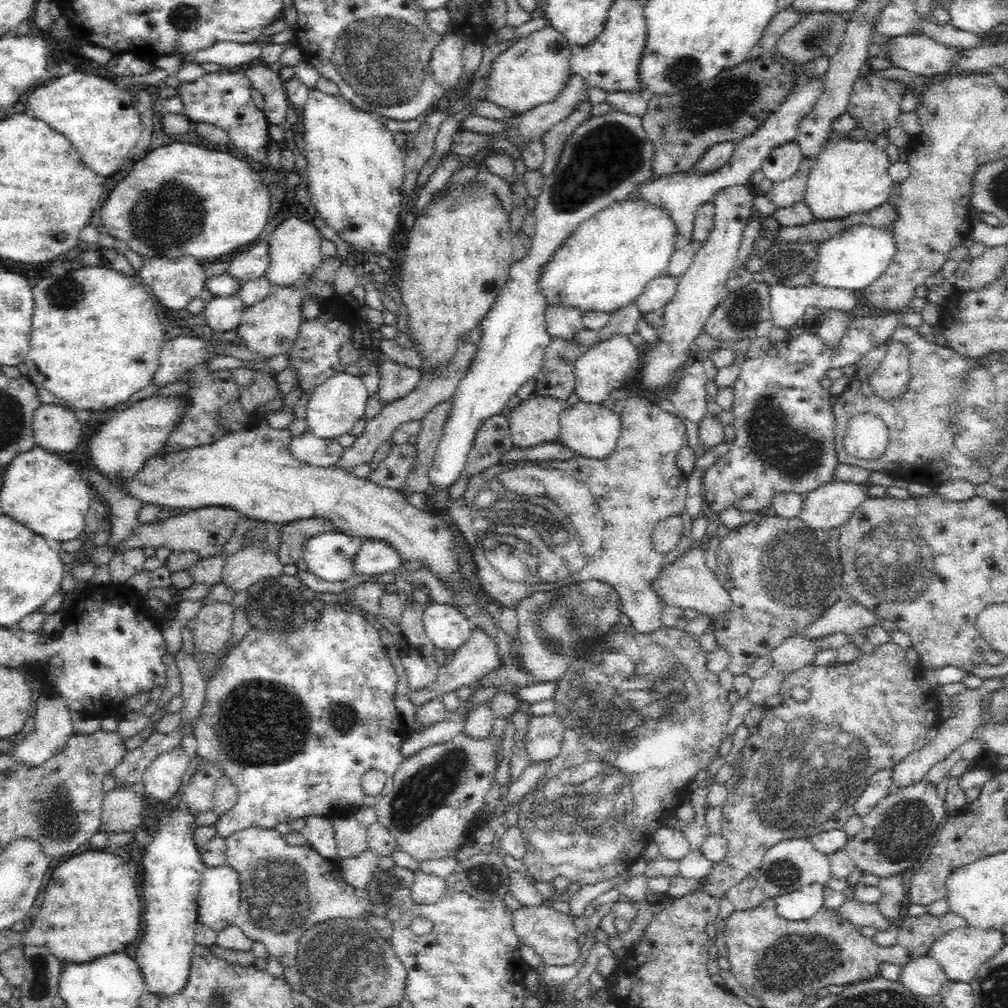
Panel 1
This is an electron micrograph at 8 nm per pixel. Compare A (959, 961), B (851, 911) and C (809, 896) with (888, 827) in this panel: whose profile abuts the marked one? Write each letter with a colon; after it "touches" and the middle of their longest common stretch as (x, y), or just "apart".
A: apart
B: apart
C: apart

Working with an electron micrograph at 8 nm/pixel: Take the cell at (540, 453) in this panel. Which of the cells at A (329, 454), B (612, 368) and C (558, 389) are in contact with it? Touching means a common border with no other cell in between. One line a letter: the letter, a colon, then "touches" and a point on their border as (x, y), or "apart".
A: apart
B: apart
C: apart

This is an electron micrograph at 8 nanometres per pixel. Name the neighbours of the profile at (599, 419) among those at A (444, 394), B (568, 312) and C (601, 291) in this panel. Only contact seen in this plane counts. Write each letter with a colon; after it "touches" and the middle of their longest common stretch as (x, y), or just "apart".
A: apart
B: apart
C: apart

